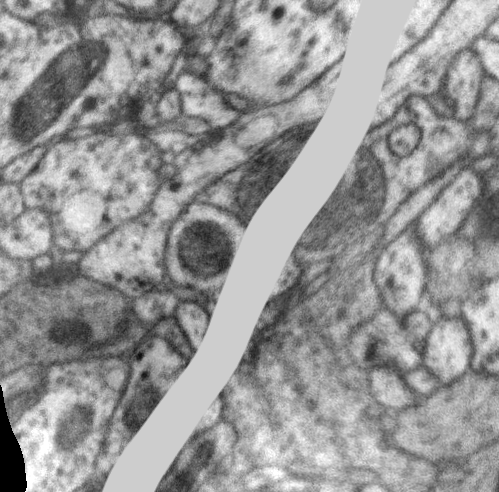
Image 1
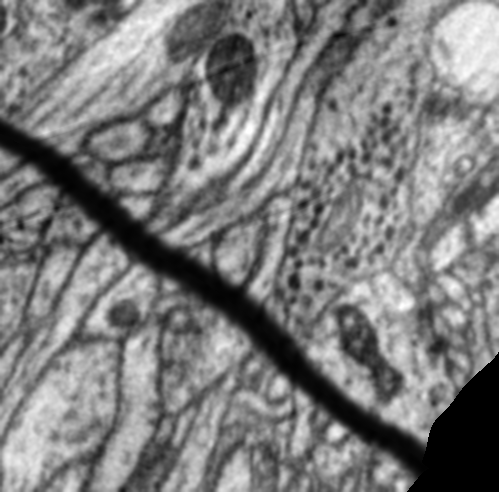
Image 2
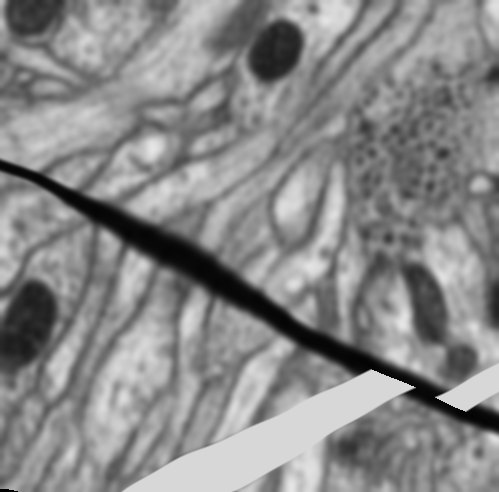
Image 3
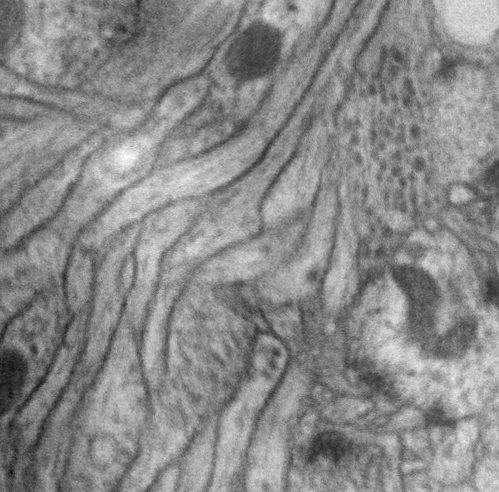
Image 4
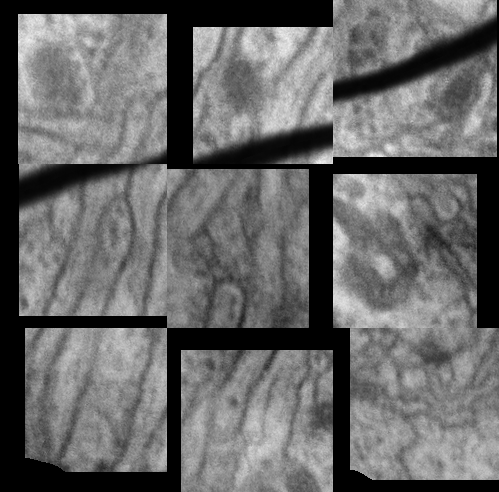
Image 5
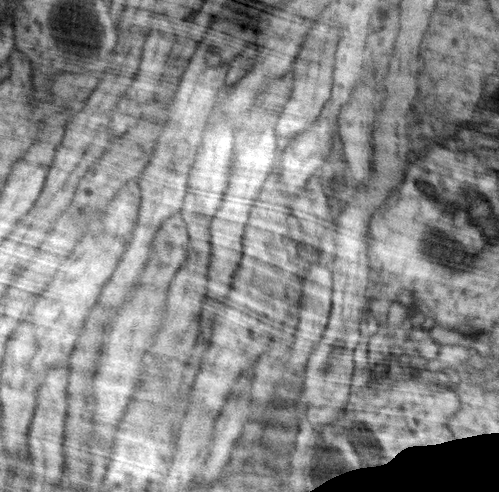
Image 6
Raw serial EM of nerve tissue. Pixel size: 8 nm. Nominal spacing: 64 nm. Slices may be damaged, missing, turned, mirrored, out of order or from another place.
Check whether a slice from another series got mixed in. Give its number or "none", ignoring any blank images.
1

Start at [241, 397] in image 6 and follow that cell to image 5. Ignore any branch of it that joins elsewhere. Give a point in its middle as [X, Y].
[162, 455]

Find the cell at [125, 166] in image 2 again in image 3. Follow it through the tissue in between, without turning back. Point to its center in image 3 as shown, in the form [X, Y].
[214, 140]

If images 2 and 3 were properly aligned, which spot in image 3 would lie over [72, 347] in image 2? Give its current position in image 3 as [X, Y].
[134, 327]

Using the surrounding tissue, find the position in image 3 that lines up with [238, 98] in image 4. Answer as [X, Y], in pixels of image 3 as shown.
[259, 94]

